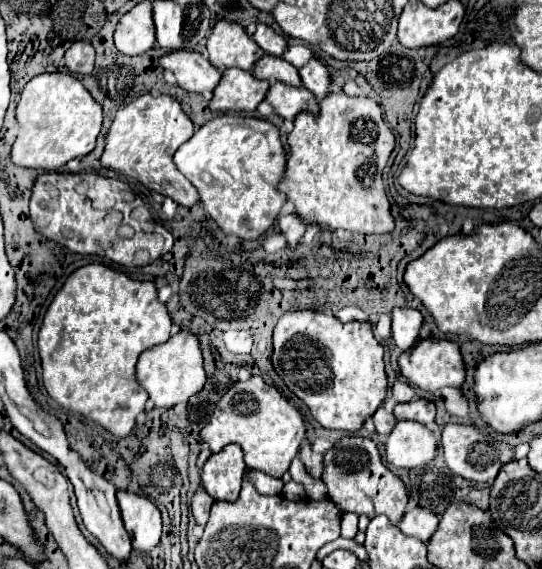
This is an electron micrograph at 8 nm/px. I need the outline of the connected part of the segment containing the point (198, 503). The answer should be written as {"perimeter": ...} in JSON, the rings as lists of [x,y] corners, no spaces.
{"perimeter":[[[198,488],[192,496],[192,502],[190,502],[190,508],[192,508],[192,516],[196,520],[196,524],[204,526],[206,520],[208,520],[208,512],[210,512],[210,506],[212,506],[212,498],[206,494],[204,488]]]}

